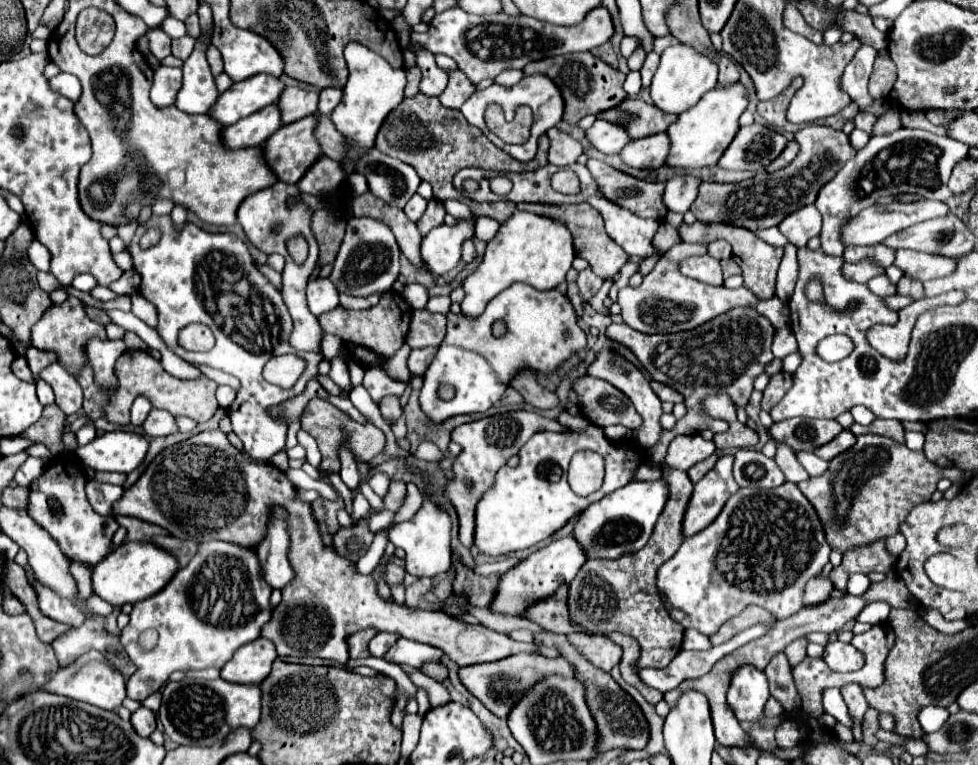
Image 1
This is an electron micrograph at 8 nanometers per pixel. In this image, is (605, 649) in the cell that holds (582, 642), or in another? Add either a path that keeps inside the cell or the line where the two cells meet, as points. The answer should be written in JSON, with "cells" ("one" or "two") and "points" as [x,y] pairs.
{"cells":"one","points":[[594,649]]}

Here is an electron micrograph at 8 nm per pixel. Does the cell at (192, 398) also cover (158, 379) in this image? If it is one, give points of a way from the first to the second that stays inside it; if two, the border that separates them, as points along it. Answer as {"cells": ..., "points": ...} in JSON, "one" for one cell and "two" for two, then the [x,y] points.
{"cells":"one","points":[[176,384]]}

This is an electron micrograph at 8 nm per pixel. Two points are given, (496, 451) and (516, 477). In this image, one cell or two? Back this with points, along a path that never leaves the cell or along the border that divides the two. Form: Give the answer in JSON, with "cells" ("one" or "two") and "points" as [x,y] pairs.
{"cells":"two","points":[[474,545],[474,521],[477,502],[492,486],[495,474],[503,466],[507,465]]}

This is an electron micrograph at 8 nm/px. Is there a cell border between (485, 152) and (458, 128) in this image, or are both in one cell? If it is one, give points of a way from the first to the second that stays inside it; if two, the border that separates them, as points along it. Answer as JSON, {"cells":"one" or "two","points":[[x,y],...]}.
{"cells":"one","points":[[470,147]]}

